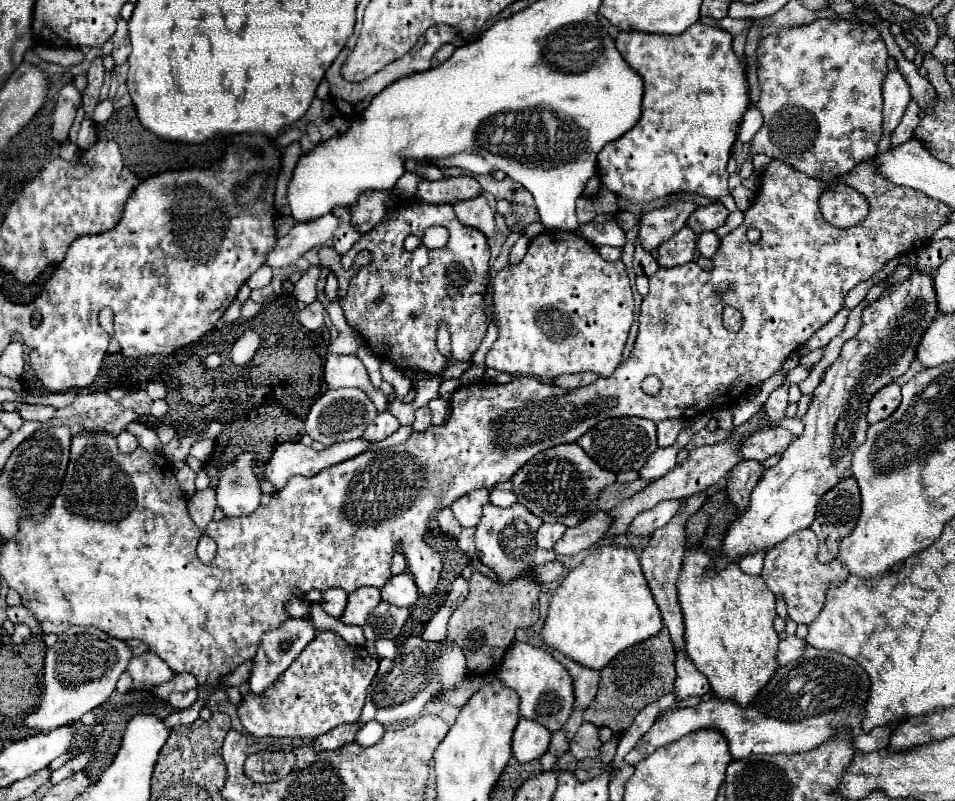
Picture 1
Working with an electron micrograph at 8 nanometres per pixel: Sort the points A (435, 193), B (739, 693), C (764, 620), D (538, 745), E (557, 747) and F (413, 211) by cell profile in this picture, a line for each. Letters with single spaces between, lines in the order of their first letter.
A
B C
D
E
F

